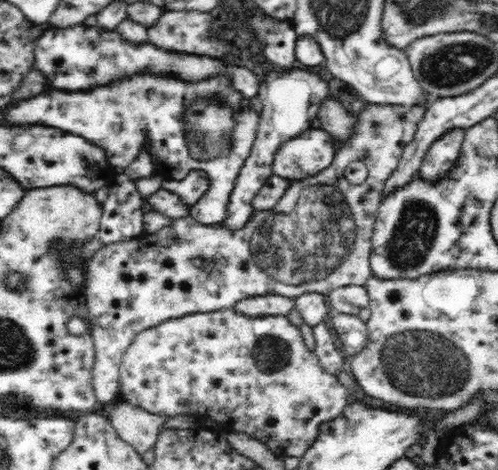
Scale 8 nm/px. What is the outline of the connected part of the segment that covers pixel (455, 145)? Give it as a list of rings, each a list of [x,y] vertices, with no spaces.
[[[456,128],[435,140],[420,165],[418,175],[427,183],[440,183],[457,164],[465,130]]]

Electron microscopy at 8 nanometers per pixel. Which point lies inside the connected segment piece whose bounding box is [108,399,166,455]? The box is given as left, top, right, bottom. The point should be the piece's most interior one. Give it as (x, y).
(138, 427)

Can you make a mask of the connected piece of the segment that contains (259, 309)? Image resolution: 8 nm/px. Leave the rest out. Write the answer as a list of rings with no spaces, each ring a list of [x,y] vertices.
[[[280,295],[248,296],[238,300],[232,309],[249,317],[288,316],[294,310],[295,301]]]

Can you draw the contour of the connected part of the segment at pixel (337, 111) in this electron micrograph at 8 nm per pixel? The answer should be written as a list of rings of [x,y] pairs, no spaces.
[[[331,95],[322,104],[318,118],[322,121],[321,129],[330,133],[337,143],[347,141],[354,132],[354,126],[358,124],[358,118],[350,116],[344,105]]]

